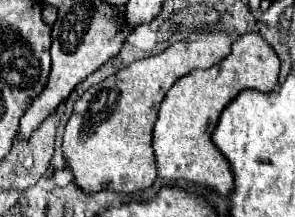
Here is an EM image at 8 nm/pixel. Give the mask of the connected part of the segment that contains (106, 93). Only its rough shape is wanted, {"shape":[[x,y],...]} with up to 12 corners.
{"shape":[[202,32],[136,60],[74,104],[62,150],[88,192],[156,180],[170,86],[230,54]]}

